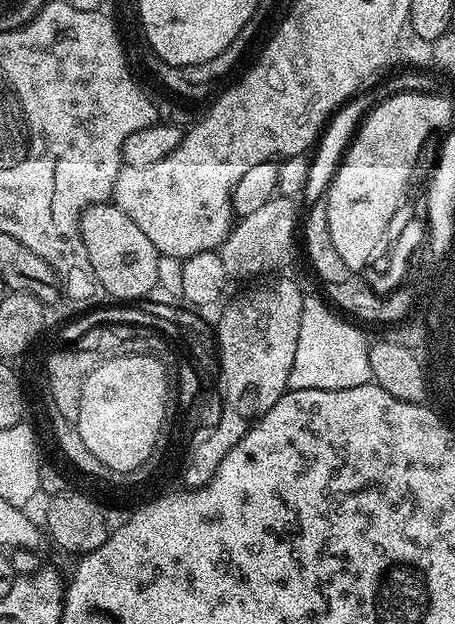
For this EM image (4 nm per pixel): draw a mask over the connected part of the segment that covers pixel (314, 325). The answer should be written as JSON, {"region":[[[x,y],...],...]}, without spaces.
{"region":[[[311,295],[305,297],[299,323],[299,343],[295,347],[295,363],[289,376],[289,389],[342,389],[370,384],[373,372],[367,340],[355,326],[348,325],[349,321],[344,316],[338,315],[321,297],[320,299]]]}

